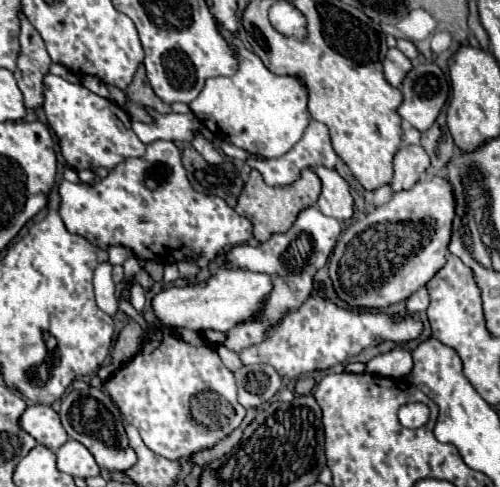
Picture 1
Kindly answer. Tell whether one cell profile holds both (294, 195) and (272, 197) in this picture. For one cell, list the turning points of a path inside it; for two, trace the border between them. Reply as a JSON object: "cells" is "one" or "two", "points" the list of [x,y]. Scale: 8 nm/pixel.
{"cells":"one","points":[[283,192]]}

